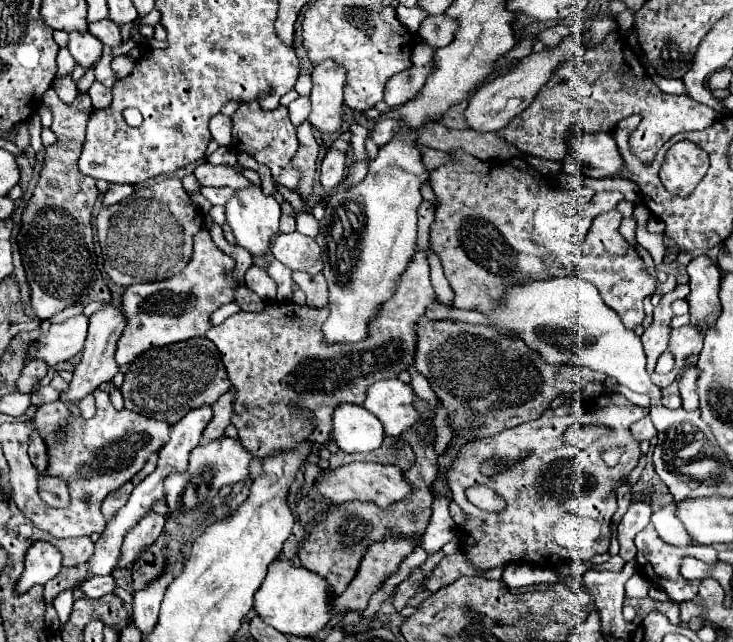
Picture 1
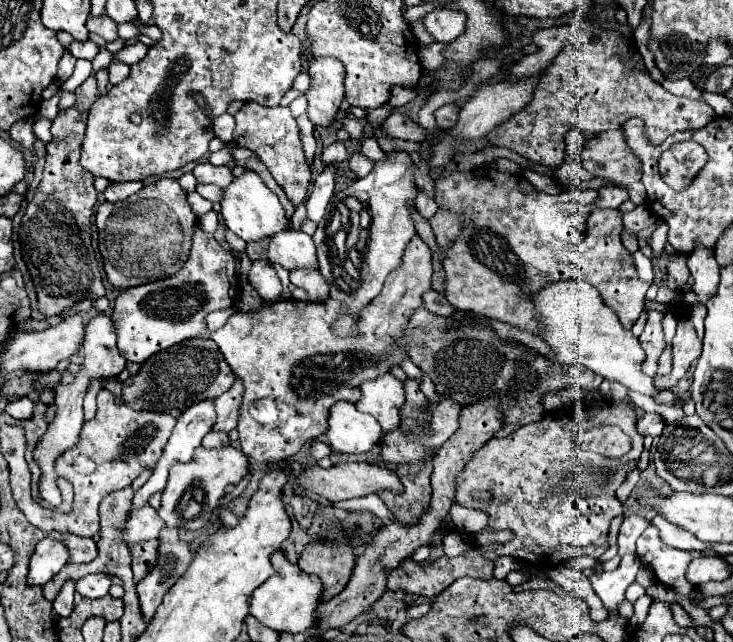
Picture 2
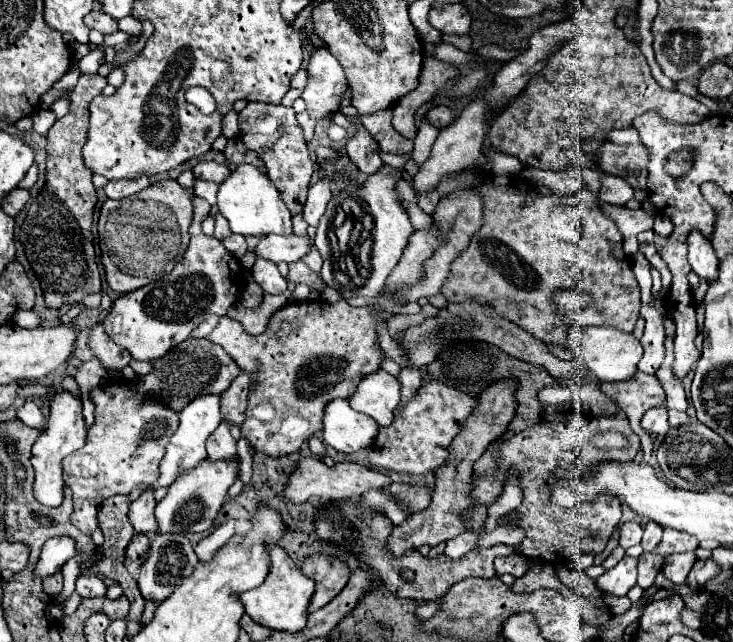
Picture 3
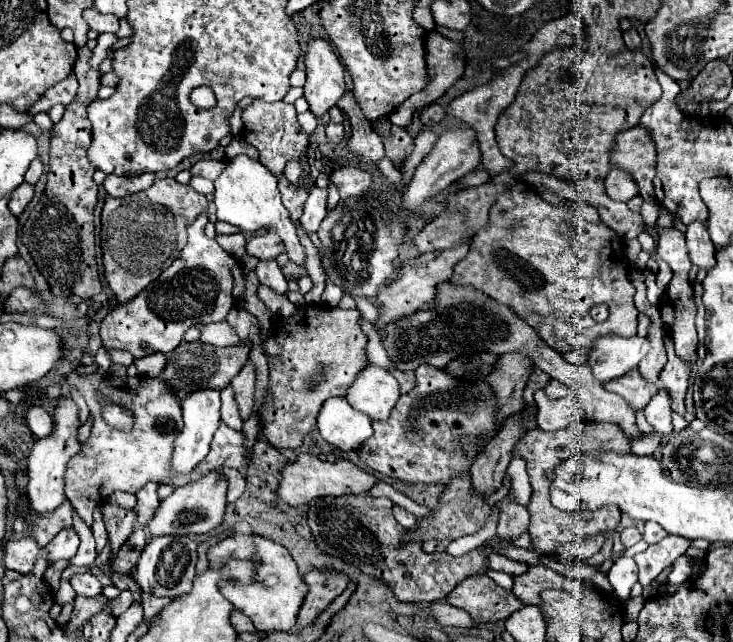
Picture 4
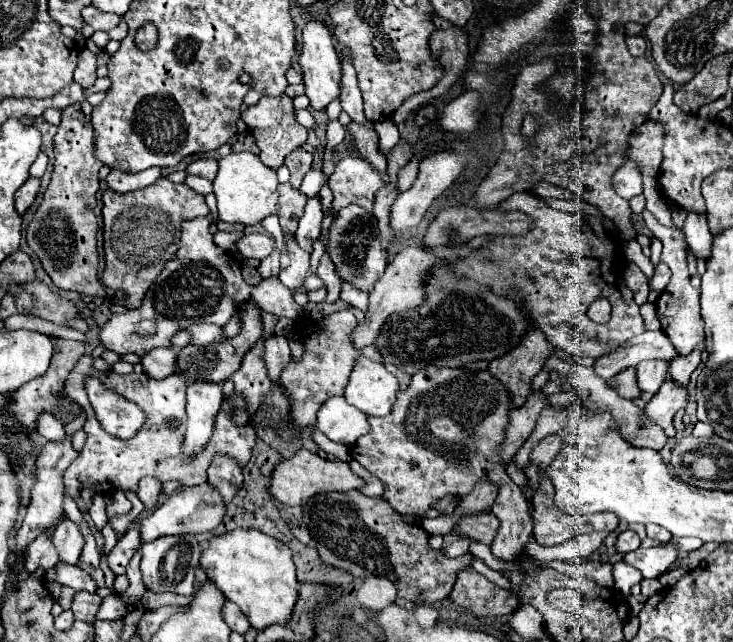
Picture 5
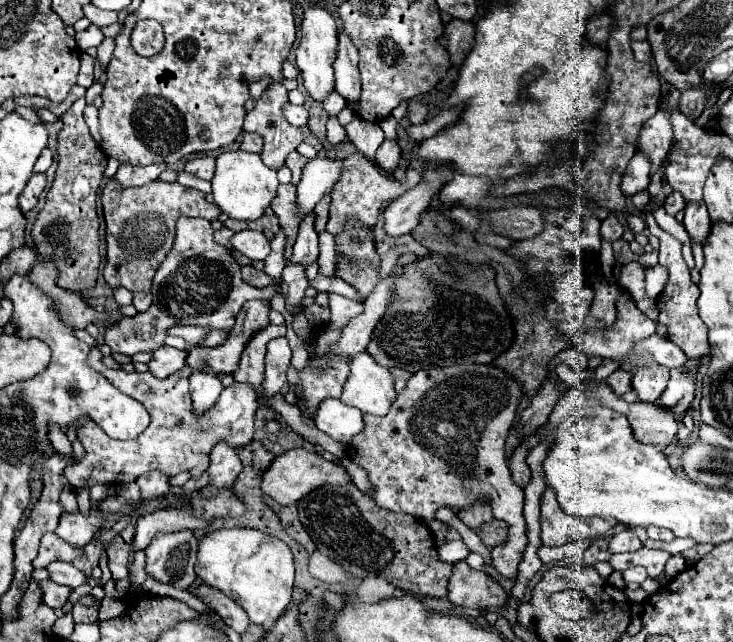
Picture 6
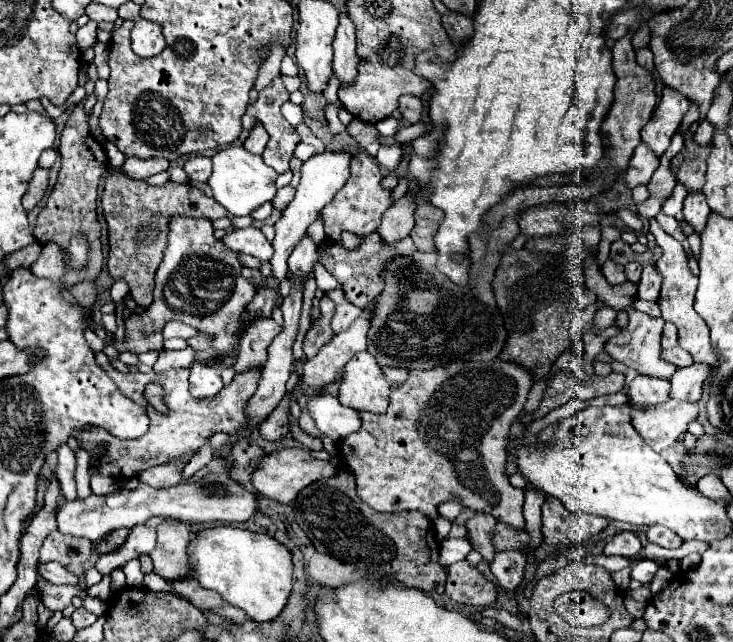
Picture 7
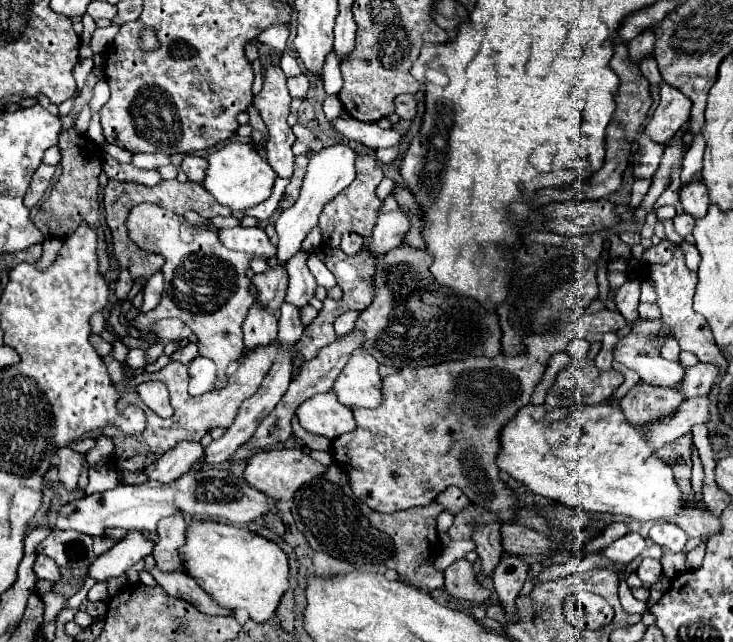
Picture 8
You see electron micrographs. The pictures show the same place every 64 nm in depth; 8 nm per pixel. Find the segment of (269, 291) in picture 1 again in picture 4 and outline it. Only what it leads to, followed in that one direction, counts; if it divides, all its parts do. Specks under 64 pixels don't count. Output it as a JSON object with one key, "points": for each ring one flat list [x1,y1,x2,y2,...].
{"points":[[260,260,256,266,256,276,262,284,274,288,276,292,286,292,288,284,284,280,284,274,280,272,280,266,276,260]]}

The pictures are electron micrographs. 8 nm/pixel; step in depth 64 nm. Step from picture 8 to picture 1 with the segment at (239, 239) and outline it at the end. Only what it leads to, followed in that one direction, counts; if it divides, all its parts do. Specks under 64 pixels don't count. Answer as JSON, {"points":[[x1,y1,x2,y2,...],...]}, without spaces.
{"points":[[300,232,278,234,270,246,270,252,290,270,304,270,310,274,318,274,324,268,320,246,316,244,314,238,304,236]]}

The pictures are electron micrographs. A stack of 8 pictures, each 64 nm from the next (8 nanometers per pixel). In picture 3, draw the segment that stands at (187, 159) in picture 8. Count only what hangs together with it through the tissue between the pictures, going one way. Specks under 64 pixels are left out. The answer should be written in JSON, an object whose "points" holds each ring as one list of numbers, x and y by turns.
{"points":[[210,160,210,162,198,162,192,168,192,172,194,172,196,178,210,180,210,182,216,182,216,184,220,184,222,180,226,180,226,176,230,174,230,170,228,170,226,164,218,164,214,160]]}

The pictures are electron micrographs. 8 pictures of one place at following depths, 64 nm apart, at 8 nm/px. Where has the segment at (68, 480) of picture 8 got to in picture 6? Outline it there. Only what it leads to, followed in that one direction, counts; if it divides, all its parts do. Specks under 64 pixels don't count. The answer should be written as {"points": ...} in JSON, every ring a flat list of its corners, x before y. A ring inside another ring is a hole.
{"points":[[50,424,50,442,60,456,70,456,72,458,72,444,68,442,68,438,62,436,58,426,54,426,54,424],[64,482,64,490,60,494,60,504,66,512,76,512,78,510,78,504,76,504,76,492,74,488,70,488,70,484]]}

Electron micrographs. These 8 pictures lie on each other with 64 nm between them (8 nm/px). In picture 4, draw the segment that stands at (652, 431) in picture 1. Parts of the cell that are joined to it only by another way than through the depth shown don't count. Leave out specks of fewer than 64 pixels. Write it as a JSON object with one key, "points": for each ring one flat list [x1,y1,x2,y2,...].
{"points":[[660,388,658,394,652,396,652,400,644,408,644,416,654,426,656,432,670,434,674,430,674,426,672,426,672,398,666,388]]}

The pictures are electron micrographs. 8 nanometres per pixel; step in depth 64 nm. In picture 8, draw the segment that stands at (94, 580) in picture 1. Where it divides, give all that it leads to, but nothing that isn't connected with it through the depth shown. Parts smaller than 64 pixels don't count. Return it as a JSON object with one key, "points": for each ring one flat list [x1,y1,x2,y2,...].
{"points":[[38,552,38,560,34,560,34,574,38,578,44,578,44,580,50,580,50,582,60,580,58,566,54,564,54,560,44,556,44,552]]}

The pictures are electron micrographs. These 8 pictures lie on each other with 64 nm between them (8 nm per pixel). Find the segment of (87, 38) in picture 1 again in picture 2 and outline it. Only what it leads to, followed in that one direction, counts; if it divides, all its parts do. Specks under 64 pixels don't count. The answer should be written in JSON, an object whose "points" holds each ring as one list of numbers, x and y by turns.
{"points":[[74,40,68,50,72,52,74,58,86,58,86,60,92,60,98,54,98,46,94,42,90,42,90,40,86,40,86,42]]}

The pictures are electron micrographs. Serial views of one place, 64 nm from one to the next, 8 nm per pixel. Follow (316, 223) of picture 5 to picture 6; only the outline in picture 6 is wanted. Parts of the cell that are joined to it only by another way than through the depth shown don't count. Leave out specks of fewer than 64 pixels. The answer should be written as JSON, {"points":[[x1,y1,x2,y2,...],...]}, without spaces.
{"points":[[314,214,308,216,298,230,298,238,292,248,290,264,310,266,318,260,318,234,314,232]]}

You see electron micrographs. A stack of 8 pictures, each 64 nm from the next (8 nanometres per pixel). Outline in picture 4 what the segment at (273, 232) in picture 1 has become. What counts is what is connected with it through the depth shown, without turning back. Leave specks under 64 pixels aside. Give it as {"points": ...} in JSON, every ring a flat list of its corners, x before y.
{"points":[[240,154,226,162,224,172,214,180,214,188,216,188,214,204,216,204,218,220,240,226,244,232,256,232,256,230,264,230,268,226,274,228,286,246,288,258,292,262,296,262,300,268,304,268,304,264,306,264,304,246,298,240,296,226,288,218,288,210,280,202,278,178,270,170,266,170,258,160,252,160,250,156]]}

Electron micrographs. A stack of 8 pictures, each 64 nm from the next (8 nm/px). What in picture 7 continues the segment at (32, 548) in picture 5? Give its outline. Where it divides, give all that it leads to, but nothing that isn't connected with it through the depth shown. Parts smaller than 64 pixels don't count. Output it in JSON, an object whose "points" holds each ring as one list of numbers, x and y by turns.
{"points":[[54,530,48,534,40,548,40,564,42,562,60,562,62,566,84,566,90,560,92,542,78,540,76,536,64,536,62,532]]}

